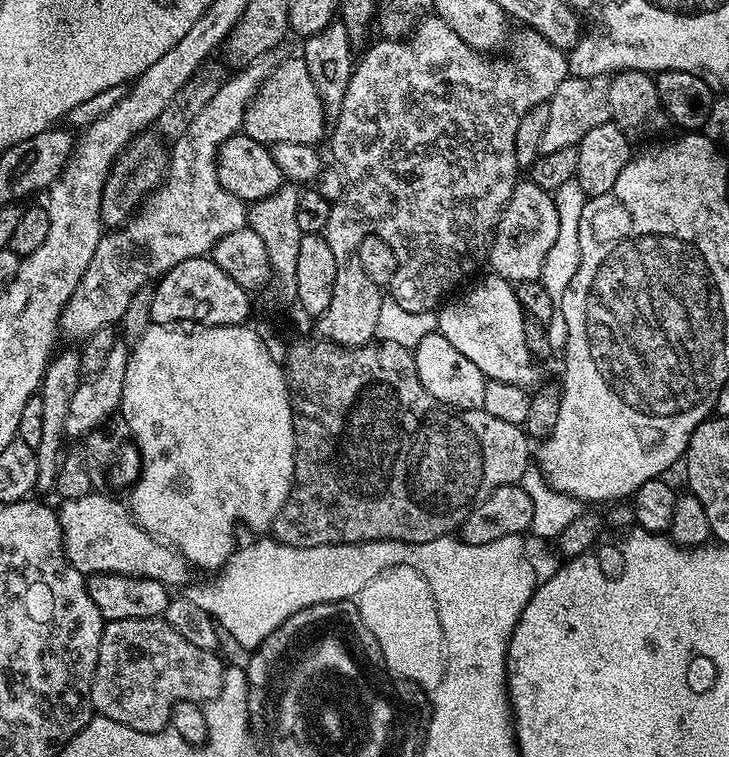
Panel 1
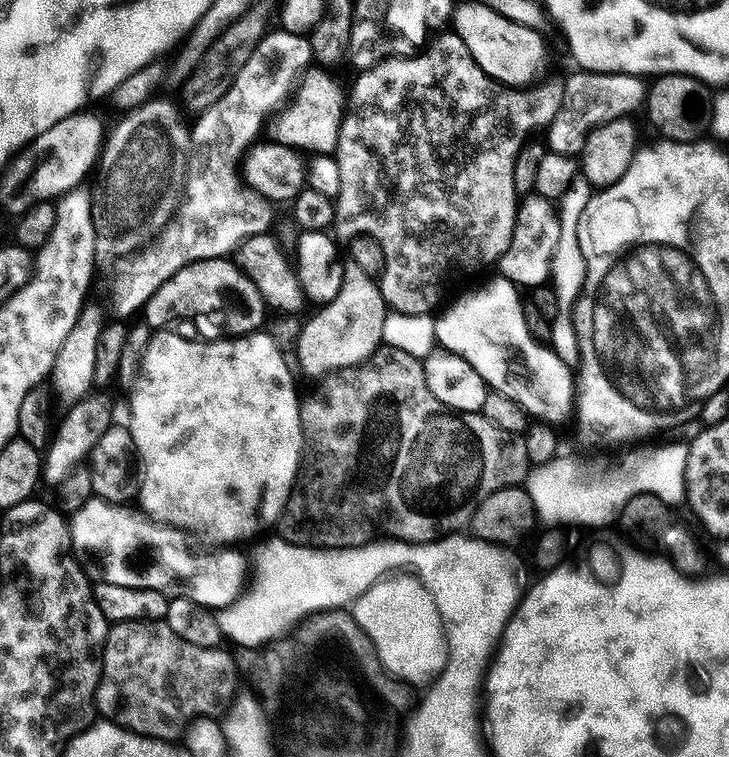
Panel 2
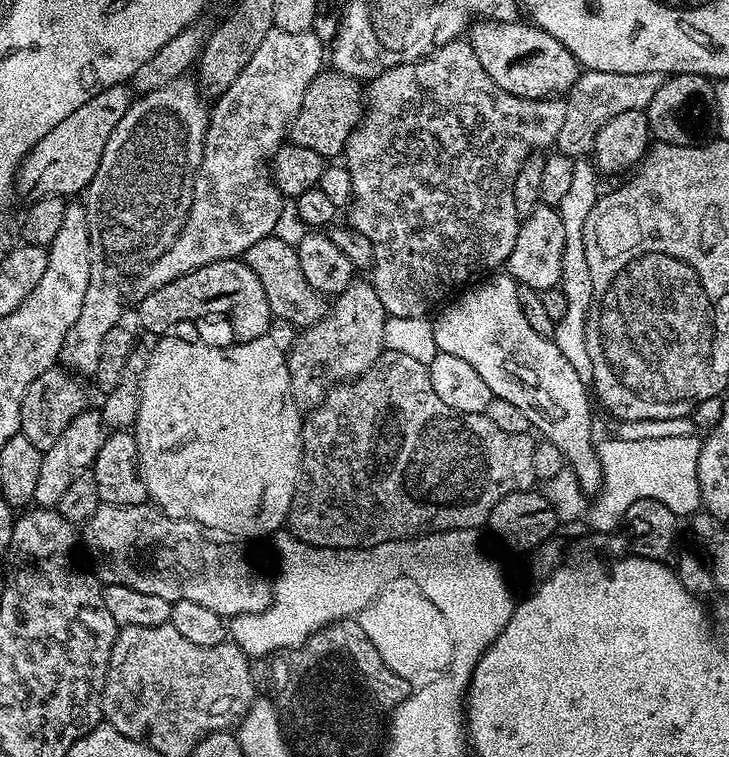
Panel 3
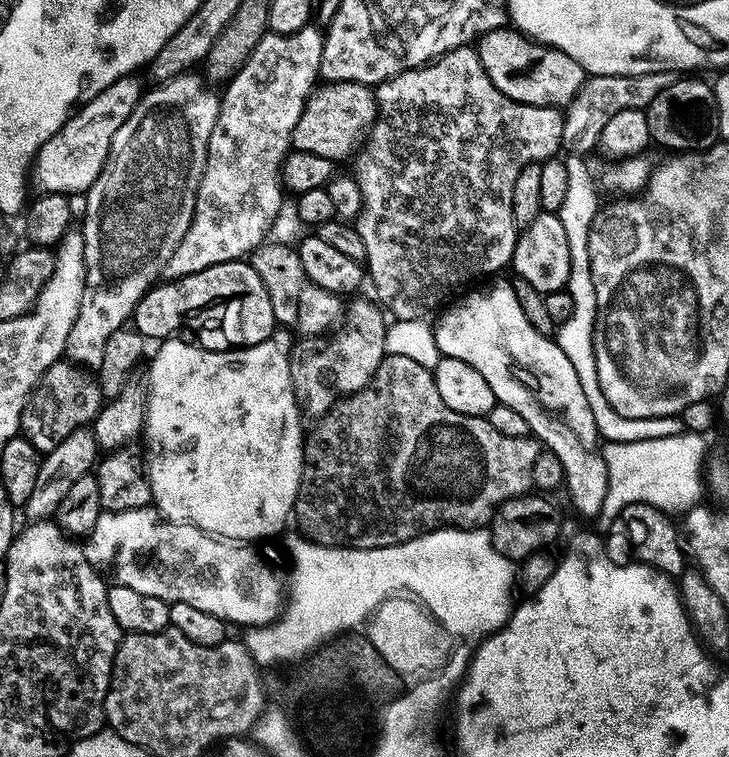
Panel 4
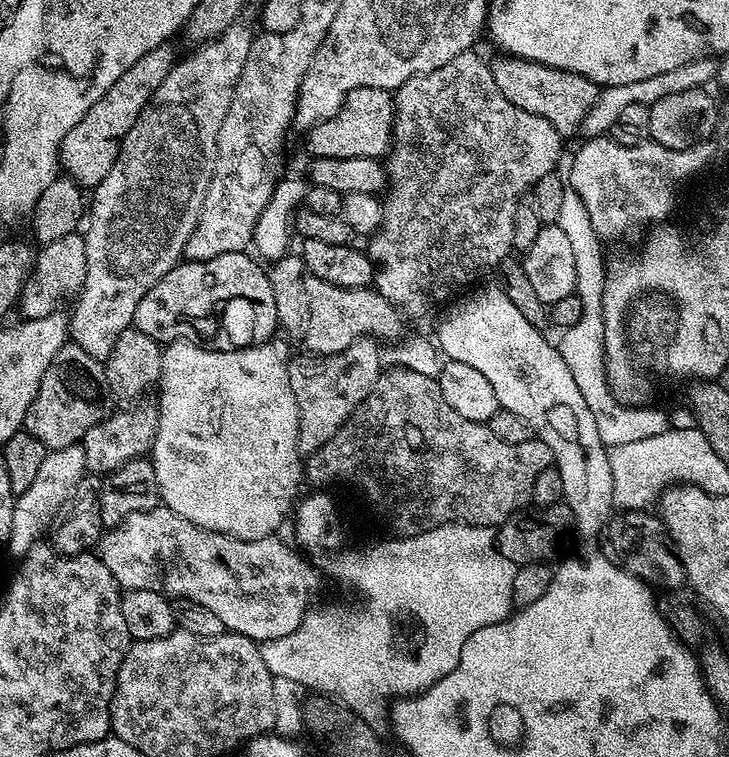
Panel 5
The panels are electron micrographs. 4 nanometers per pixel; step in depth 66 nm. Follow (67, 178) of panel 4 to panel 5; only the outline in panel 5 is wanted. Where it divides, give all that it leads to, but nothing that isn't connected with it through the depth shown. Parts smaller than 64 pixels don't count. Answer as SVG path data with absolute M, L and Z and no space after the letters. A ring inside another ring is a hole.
M171 43L160 44L142 54L142 58L138 58L138 62L134 62L134 66L130 66L130 70L126 70L126 74L122 74L122 78L118 78L118 82L114 82L114 86L90 106L90 110L86 110L82 122L66 134L60 147L60 168L81 188L95 190L102 178L110 174L110 166L114 166L114 158L118 158L126 134L130 134L130 126L134 126L138 114L150 102L154 90L166 82L166 74L170 74L178 59L178 53L172 47Z

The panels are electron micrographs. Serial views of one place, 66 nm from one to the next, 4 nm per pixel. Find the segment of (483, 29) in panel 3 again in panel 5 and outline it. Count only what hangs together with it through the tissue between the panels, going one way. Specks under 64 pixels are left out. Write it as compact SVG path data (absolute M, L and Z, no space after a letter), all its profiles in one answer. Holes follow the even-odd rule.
M517 56L500 59L504 60L491 61L492 77L498 90L502 90L502 94L506 94L506 98L514 102L514 106L530 114L538 114L538 118L546 118L562 138L568 138L581 131L590 106L594 106L596 101L598 86L593 80L587 80L577 72L549 68L547 64L523 60Z

